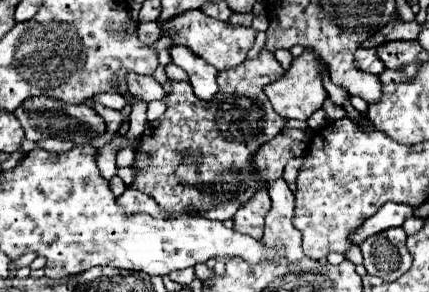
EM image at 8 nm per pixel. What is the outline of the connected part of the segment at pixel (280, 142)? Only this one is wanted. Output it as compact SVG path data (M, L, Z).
M277 134L277 138L261 146L253 162L257 166L257 174L265 178L265 182L273 182L275 178L283 176L283 168L289 158L303 156L305 152L307 152L307 144L291 140L285 134Z

